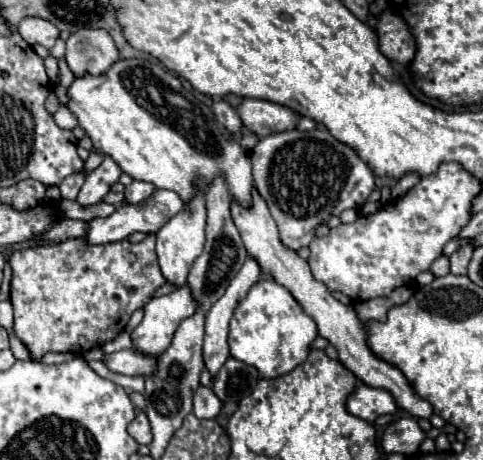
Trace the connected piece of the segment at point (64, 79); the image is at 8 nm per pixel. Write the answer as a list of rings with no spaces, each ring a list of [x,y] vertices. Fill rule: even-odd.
[[[61,58],[58,60],[58,68],[59,68],[59,84],[65,88],[68,88],[74,80],[74,74],[69,69],[65,58]]]

